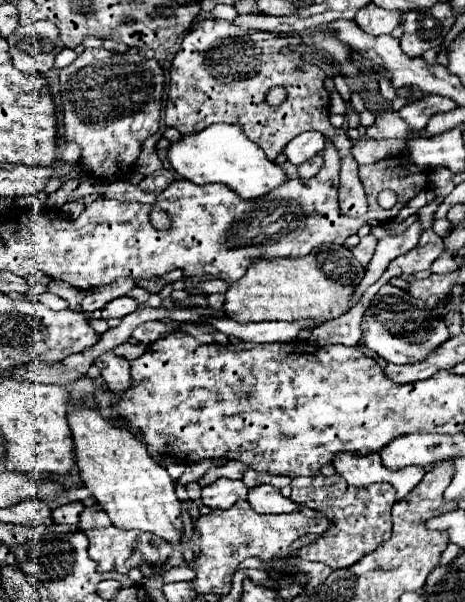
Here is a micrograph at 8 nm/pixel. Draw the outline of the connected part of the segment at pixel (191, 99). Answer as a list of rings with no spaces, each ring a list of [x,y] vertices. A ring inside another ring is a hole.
[[[216,19],[198,21],[184,35],[180,51],[176,53],[172,67],[170,67],[170,91],[168,91],[168,99],[166,99],[166,125],[178,129],[182,135],[194,135],[214,123],[234,123],[234,125],[242,127],[246,137],[250,141],[254,141],[260,149],[264,149],[266,157],[272,161],[276,159],[278,153],[282,153],[284,145],[292,137],[296,137],[304,131],[320,131],[326,137],[330,137],[334,141],[334,145],[338,147],[340,155],[344,155],[352,147],[352,141],[344,135],[342,129],[340,129],[340,135],[334,137],[338,133],[338,129],[332,127],[328,121],[330,95],[324,89],[326,73],[318,65],[306,65],[300,59],[302,55],[282,55],[280,49],[286,47],[288,43],[290,41],[286,41],[286,37],[262,33],[262,31],[248,31],[248,33],[240,33],[240,31],[232,33],[230,31],[230,33],[226,33],[224,21],[216,21]],[[272,87],[286,89],[286,101],[278,107],[272,107],[266,103],[266,93]]]

